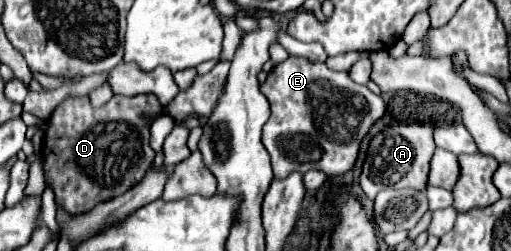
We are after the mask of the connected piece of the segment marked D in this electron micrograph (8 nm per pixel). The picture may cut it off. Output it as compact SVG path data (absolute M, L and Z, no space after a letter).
M114 95L102 107L92 107L90 97L66 97L46 121L46 149L42 149L44 163L44 181L52 187L56 203L62 205L70 215L80 215L90 211L98 203L114 199L134 187L154 163L154 149L150 147L150 127L142 123L142 115L160 117L160 101L154 95Z

